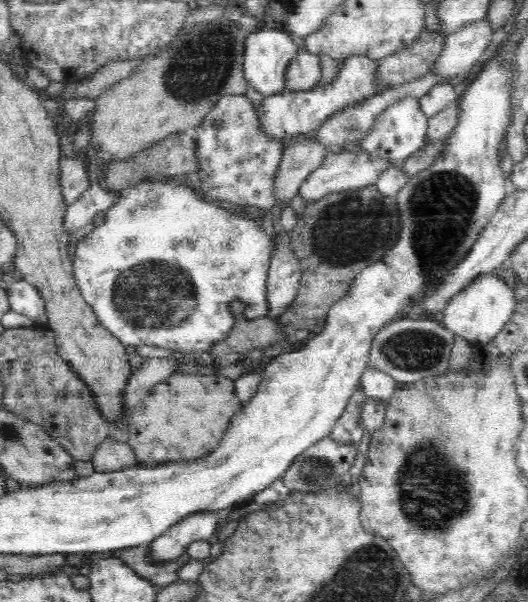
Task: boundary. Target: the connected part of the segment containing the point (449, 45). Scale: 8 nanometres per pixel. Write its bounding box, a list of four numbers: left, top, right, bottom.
[431,18,493,83]

